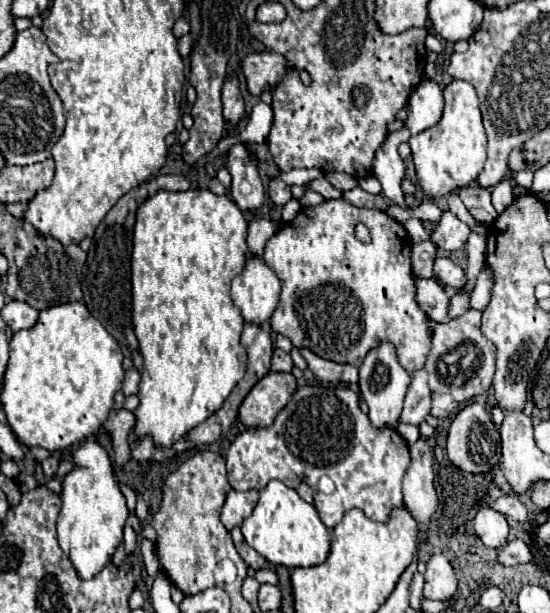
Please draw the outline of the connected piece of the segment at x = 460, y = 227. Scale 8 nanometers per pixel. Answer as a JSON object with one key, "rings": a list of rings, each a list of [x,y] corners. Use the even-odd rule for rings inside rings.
{"rings":[[[445,211],[439,225],[437,225],[437,231],[431,235],[431,241],[439,249],[455,251],[465,245],[470,233],[471,229],[463,221],[459,221],[451,211]]]}

